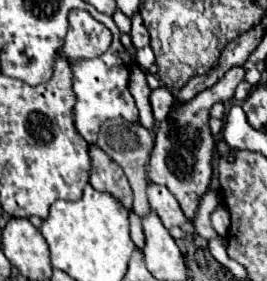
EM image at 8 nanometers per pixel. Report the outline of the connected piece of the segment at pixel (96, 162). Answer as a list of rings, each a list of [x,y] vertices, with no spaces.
[[[90,148],[90,184],[98,192],[108,192],[110,196],[116,196],[124,208],[132,208],[132,188],[128,184],[128,178],[124,176],[124,170],[112,162],[100,148]]]

